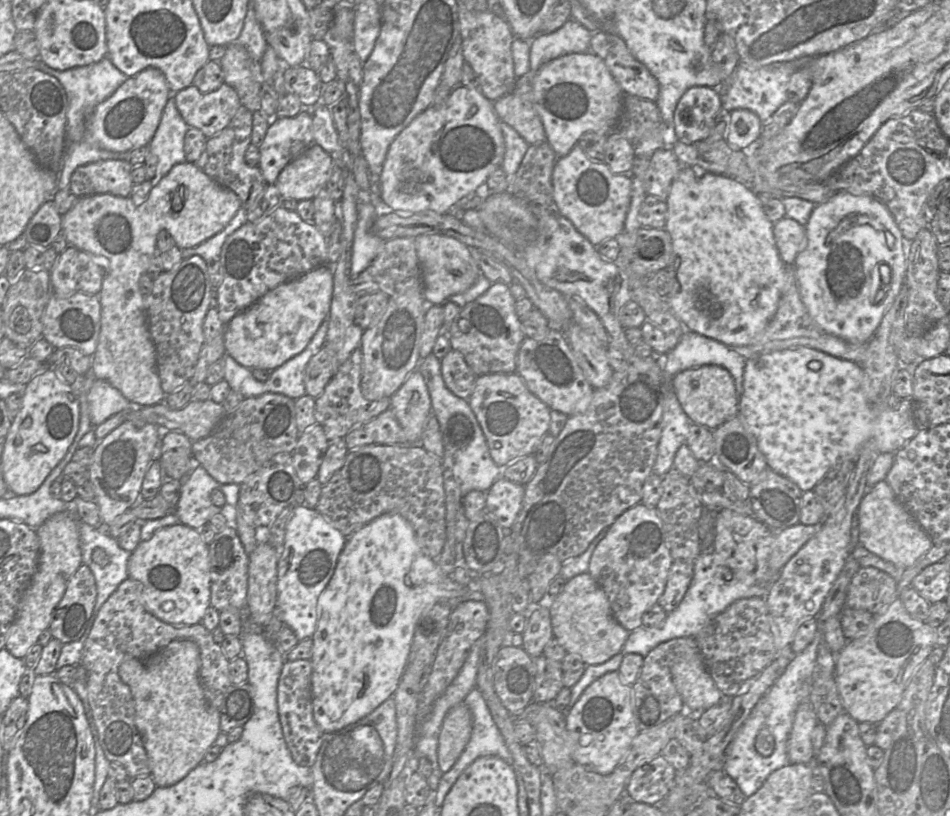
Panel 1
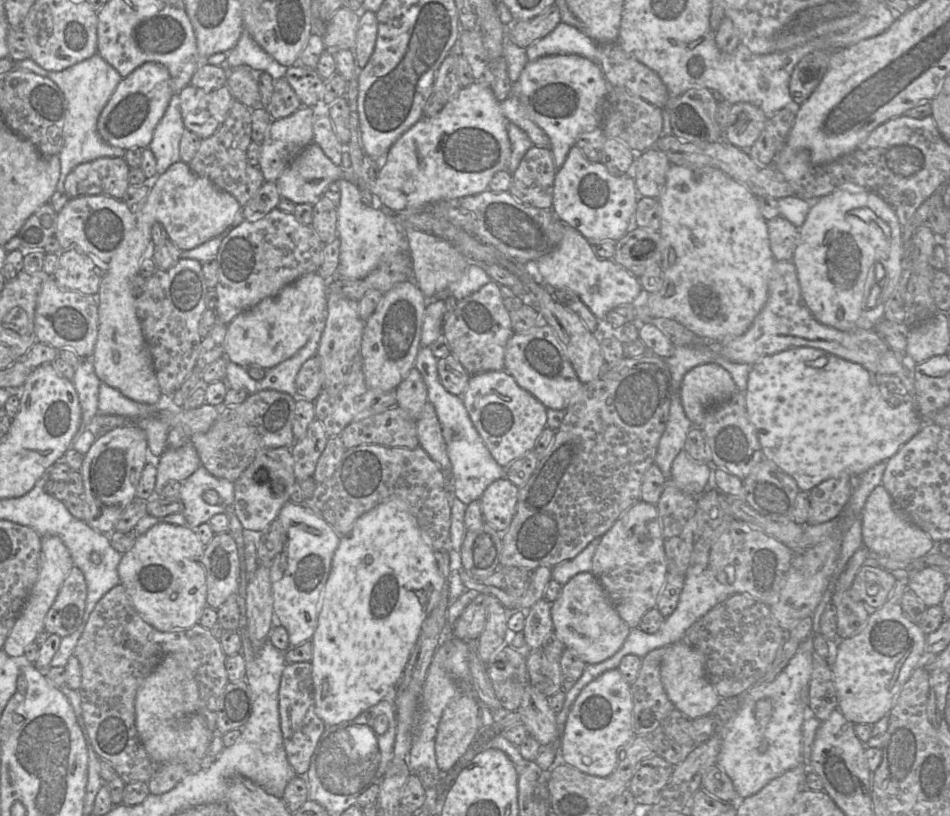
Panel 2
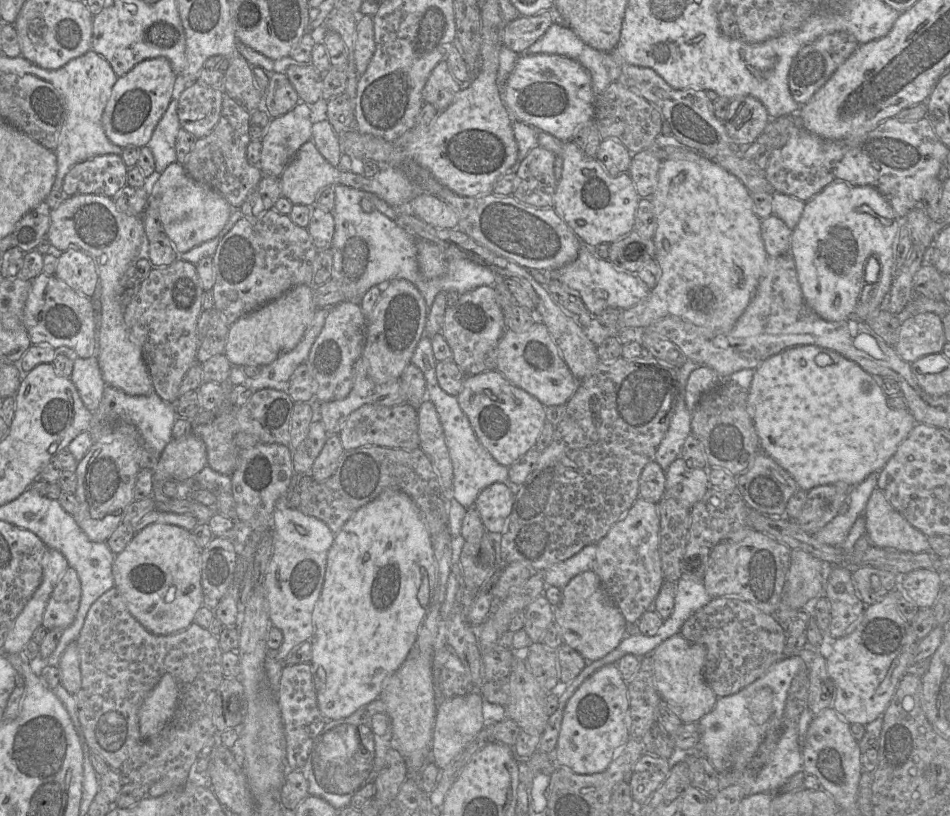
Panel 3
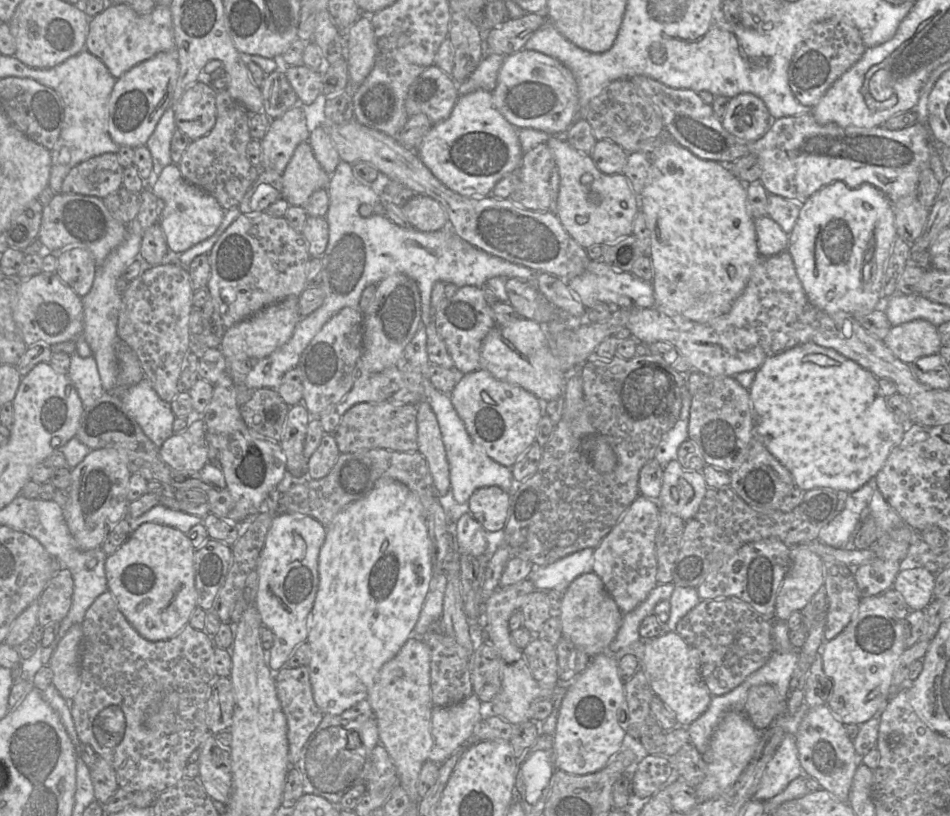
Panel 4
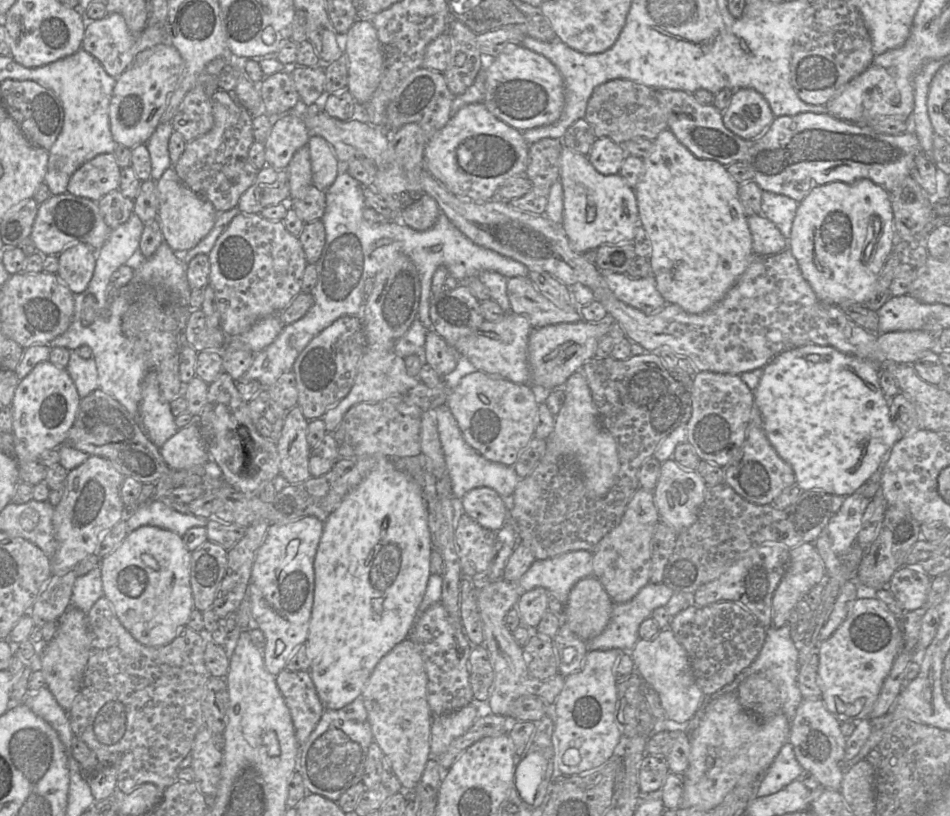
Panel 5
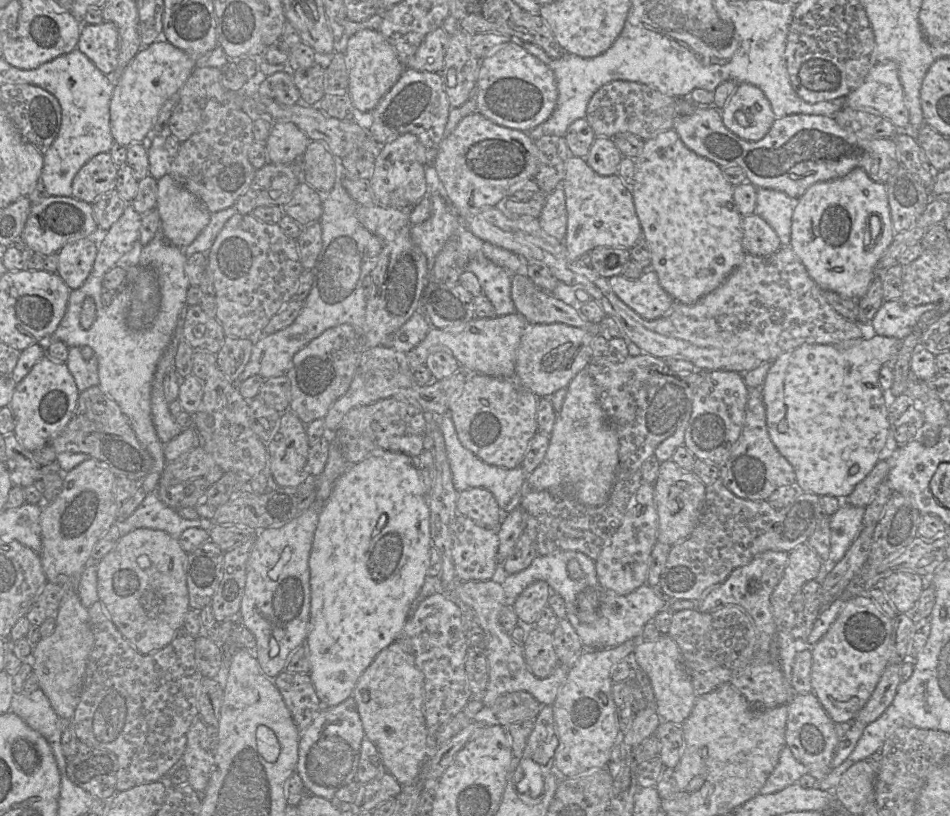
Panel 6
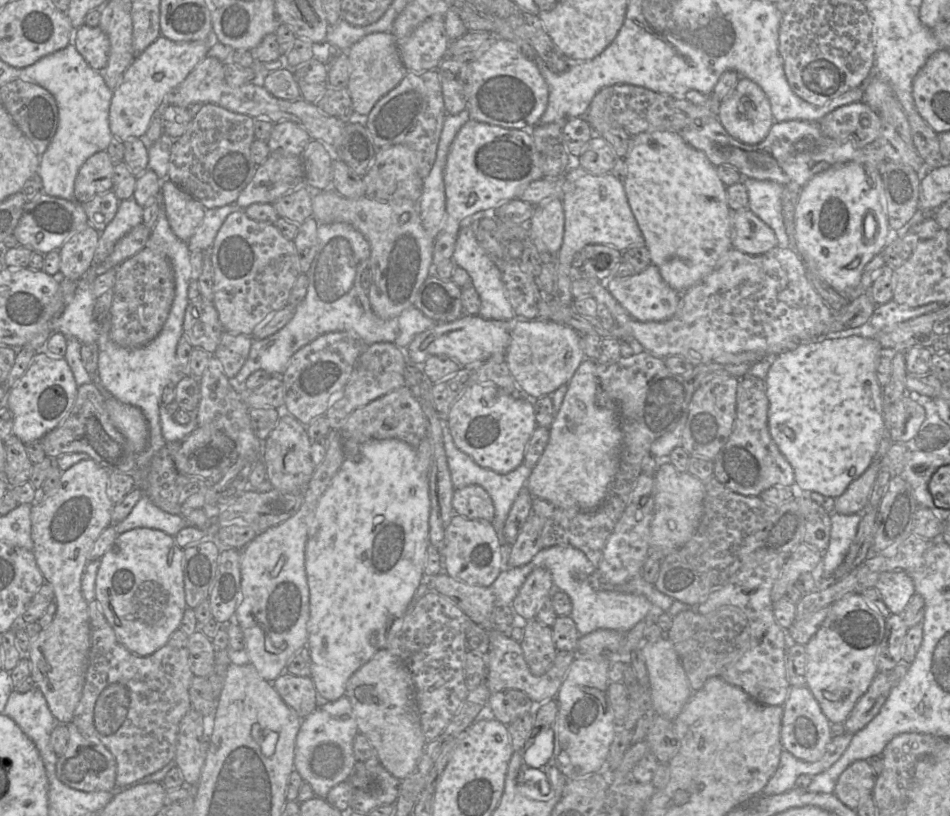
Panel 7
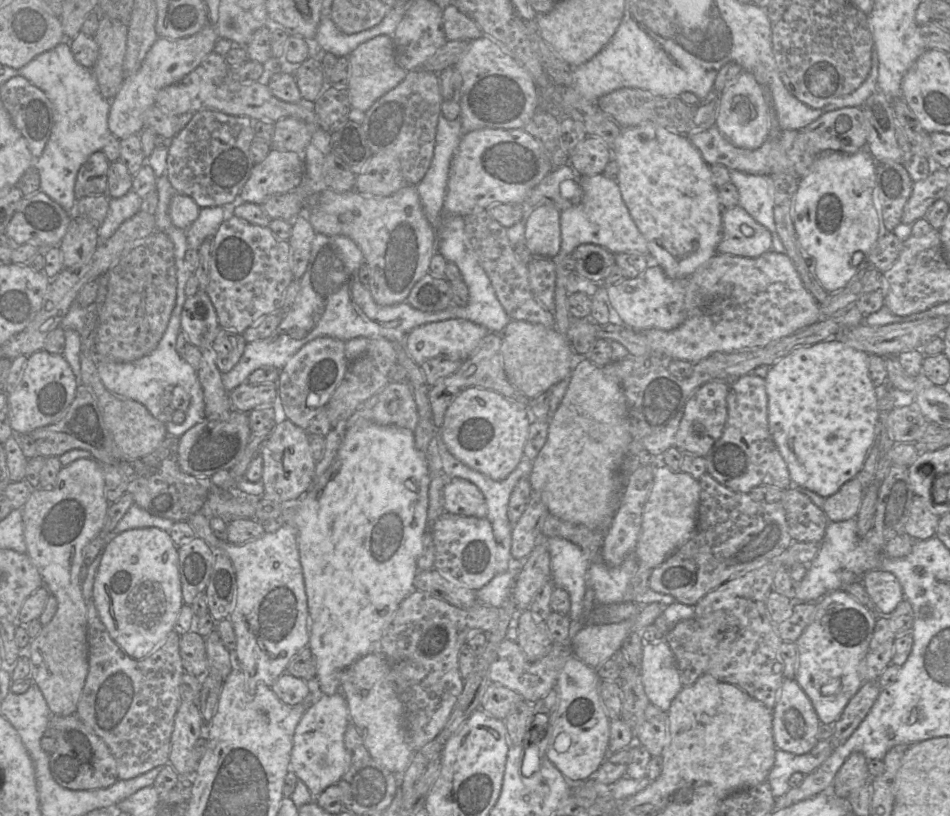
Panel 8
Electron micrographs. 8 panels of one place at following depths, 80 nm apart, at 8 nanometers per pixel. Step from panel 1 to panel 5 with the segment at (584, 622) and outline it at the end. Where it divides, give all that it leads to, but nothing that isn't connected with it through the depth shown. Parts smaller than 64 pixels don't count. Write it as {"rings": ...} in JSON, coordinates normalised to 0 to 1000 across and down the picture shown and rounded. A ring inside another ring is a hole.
{"rings":[[[627,707],[614,708],[602,721],[594,743],[594,765],[618,787],[637,772],[644,743],[645,737]]]}

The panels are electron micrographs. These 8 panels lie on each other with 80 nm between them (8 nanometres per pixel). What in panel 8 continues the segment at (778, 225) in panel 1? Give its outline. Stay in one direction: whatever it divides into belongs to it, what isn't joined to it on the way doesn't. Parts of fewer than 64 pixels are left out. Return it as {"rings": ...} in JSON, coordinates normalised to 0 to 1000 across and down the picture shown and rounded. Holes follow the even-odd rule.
{"rings":[[[781,254],[760,259],[760,289],[755,310],[793,316],[813,305],[812,286]]]}

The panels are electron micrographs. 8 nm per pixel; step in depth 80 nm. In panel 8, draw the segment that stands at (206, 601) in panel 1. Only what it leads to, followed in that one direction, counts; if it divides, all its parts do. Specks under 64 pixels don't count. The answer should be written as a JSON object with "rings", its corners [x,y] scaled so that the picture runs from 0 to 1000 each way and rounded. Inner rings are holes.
{"rings":[[[165,646],[141,647],[115,658],[98,722],[98,737],[118,783],[139,806],[160,800],[183,772],[195,740],[188,701],[187,670],[179,654]]]}

